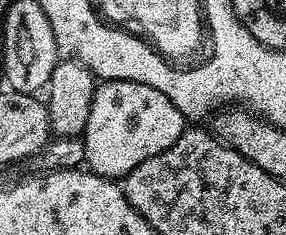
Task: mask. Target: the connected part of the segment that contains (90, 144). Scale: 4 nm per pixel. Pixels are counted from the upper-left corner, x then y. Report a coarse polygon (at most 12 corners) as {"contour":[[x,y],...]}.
{"contour":[[102,81],[84,165],[124,179],[167,152],[185,115],[155,88]]}

